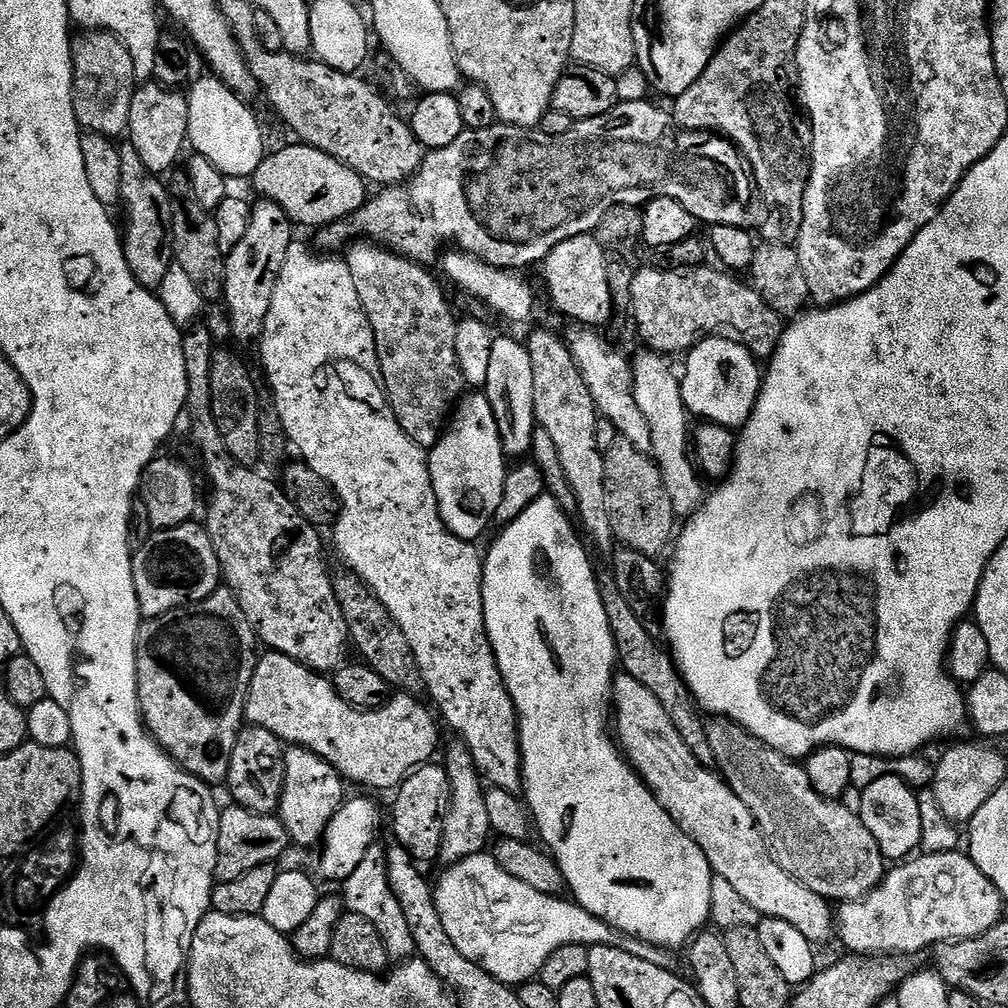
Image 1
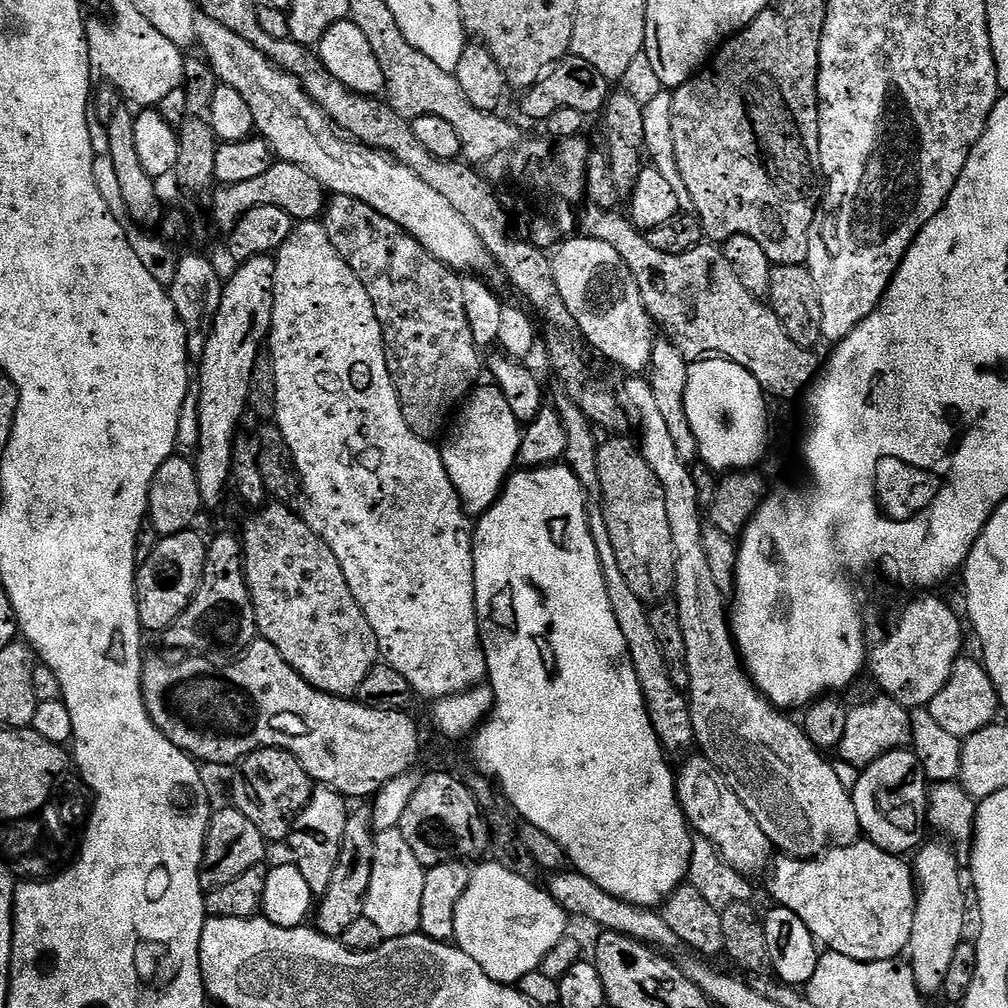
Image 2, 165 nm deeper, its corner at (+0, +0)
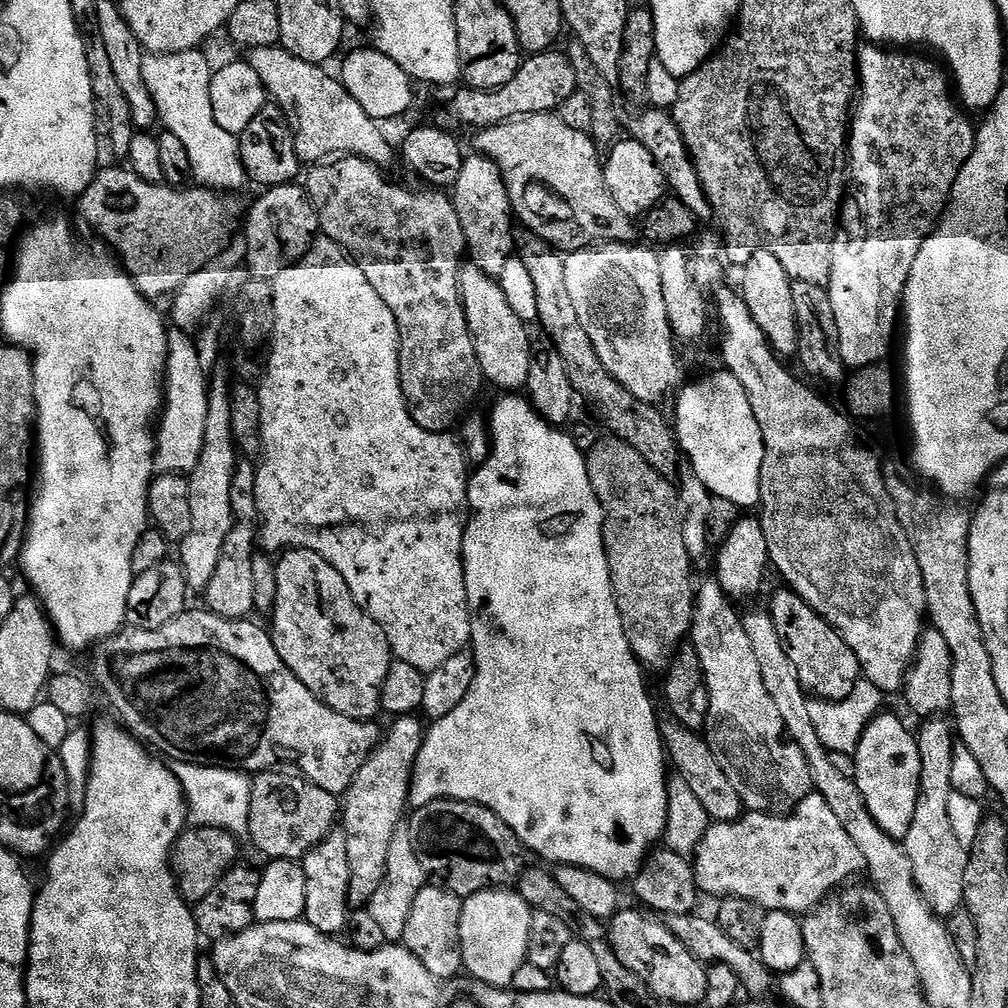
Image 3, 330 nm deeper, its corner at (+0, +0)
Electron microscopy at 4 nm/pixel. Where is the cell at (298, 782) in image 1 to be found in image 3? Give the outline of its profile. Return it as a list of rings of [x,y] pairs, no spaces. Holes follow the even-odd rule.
[[[342,830],[329,832],[317,848],[305,854],[302,867],[306,878],[303,919],[314,926],[314,930],[333,938],[339,937],[347,929],[350,915],[350,854],[346,854],[346,834]]]

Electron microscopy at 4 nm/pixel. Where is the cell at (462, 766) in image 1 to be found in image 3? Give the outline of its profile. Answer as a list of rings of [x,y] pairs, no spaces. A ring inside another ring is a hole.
[[[425,886],[418,898],[414,898],[414,907],[410,909],[410,922],[406,922],[403,947],[410,949],[426,966],[426,970],[434,974],[436,980],[452,982],[456,975],[461,975],[464,966],[460,941],[463,905],[464,900],[449,892],[447,888]]]

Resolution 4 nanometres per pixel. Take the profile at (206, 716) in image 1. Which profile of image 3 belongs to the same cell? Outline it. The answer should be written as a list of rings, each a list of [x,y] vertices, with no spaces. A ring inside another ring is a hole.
[[[248,458],[241,459],[236,465],[234,482],[230,486],[230,506],[236,522],[230,534],[226,534],[226,546],[222,546],[222,558],[218,558],[214,578],[210,578],[210,586],[206,586],[202,593],[202,599],[208,603],[205,604],[207,611],[231,620],[251,617],[255,606],[253,559],[258,551],[257,521],[260,520],[260,511],[256,505],[256,469],[257,465]]]

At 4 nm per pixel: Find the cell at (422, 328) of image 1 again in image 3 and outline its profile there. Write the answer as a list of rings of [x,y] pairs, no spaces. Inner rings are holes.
[[[341,156],[331,162],[309,167],[307,172],[306,191],[316,211],[316,217],[320,223],[320,232],[327,239],[336,243],[344,251],[345,256],[358,266],[358,270],[362,270],[362,274],[366,274],[366,282],[370,282],[370,286],[374,286],[378,298],[382,298],[382,302],[386,302],[386,306],[390,306],[390,314],[394,314],[394,318],[398,322],[400,327],[400,385],[402,386],[402,394],[408,403],[410,418],[414,418],[414,422],[418,422],[418,426],[422,426],[422,430],[447,433],[452,430],[456,423],[457,427],[465,419],[466,413],[469,411],[467,408],[475,402],[480,387],[485,387],[486,384],[482,370],[478,366],[478,358],[474,354],[474,342],[468,329],[464,307],[460,301],[460,269],[466,256],[466,245],[462,222],[458,222],[458,214],[456,207],[452,205],[451,195],[440,190],[411,192],[408,188],[399,188],[398,185],[391,184],[384,177],[385,169],[381,165],[373,164],[371,160],[364,160],[360,156]]]

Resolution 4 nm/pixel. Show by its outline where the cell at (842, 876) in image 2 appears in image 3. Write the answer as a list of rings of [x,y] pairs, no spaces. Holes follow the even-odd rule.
[[[813,790],[790,814],[772,816],[768,812],[748,812],[739,820],[731,820],[725,824],[709,823],[706,834],[698,846],[694,857],[696,885],[705,897],[727,898],[737,896],[743,900],[762,906],[765,912],[791,912],[808,914],[823,904],[841,886],[859,872],[865,871],[862,850],[854,843],[854,838],[846,834],[842,822],[830,810],[826,798]]]

